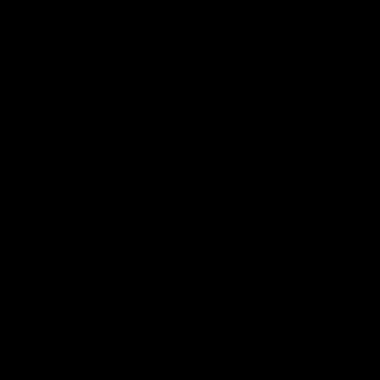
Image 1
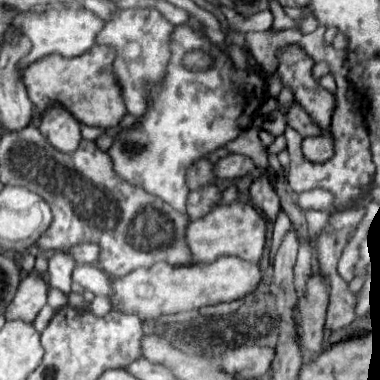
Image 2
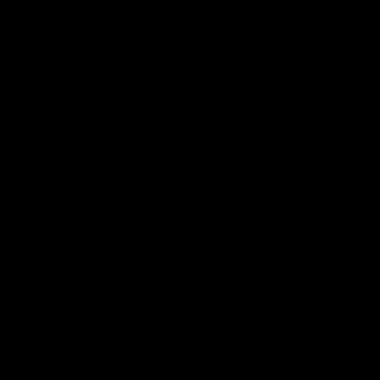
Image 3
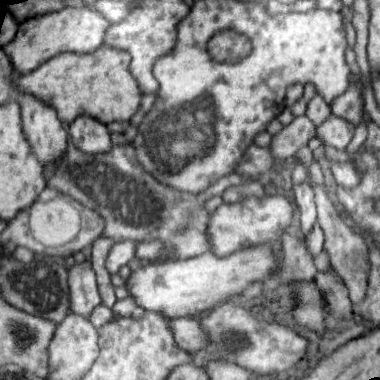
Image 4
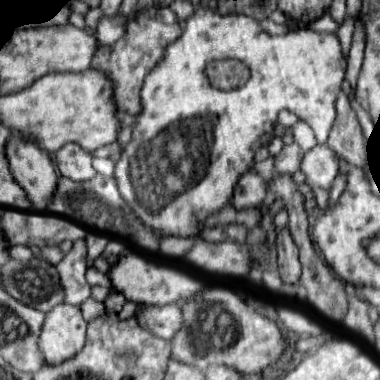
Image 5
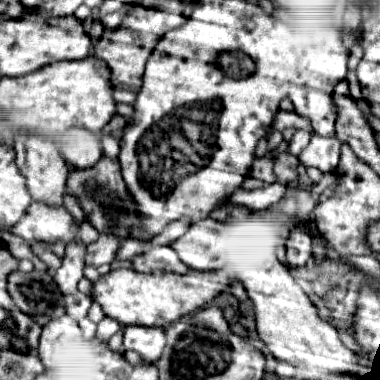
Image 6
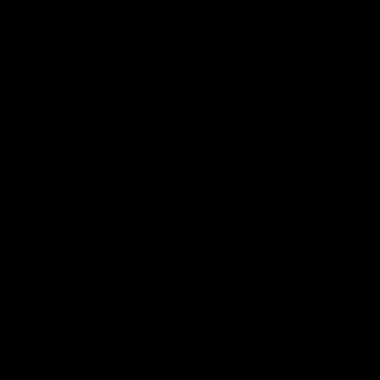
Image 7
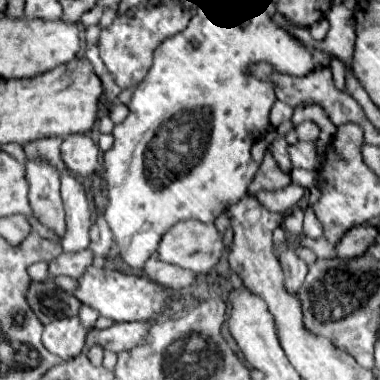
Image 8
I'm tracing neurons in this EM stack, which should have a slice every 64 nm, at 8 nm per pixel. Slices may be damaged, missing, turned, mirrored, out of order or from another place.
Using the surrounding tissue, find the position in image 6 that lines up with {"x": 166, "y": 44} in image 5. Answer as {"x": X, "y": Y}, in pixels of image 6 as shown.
{"x": 170, "y": 32}

